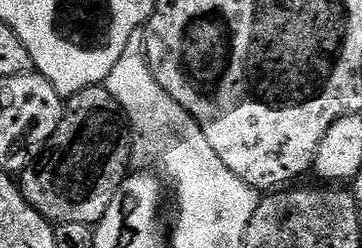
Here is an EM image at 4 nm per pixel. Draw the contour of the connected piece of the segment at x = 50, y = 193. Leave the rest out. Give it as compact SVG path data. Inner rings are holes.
M104 86L84 88L74 96L68 97L61 121L55 134L50 138L48 147L24 172L20 173L19 187L21 193L25 195L26 202L44 220L54 225L83 222L95 226L103 218L103 214L107 214L111 198L115 198L115 194L121 189L121 184L130 171L129 160L131 161L131 132L121 110L121 103Z

